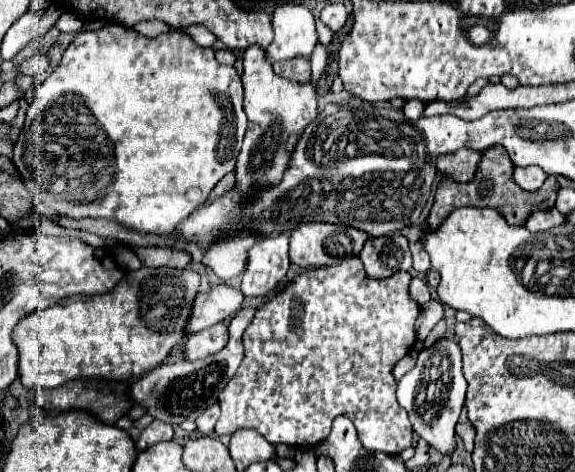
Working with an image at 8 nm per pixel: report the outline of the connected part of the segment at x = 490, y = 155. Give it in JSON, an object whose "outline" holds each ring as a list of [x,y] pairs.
{"outline":[[[495,146],[481,154],[479,168],[471,182],[453,182],[453,180],[449,180],[449,176],[441,180],[441,184],[437,186],[437,192],[435,192],[435,202],[433,202],[431,214],[427,218],[427,224],[429,224],[429,228],[439,228],[439,224],[443,224],[445,218],[459,206],[479,206],[479,208],[487,206],[487,208],[495,208],[511,226],[523,226],[523,222],[527,220],[527,216],[531,212],[547,210],[555,204],[557,190],[559,190],[559,184],[557,184],[555,176],[549,176],[545,180],[545,184],[535,192],[525,192],[523,188],[519,188],[513,180],[511,158],[507,156],[507,152],[503,152],[503,148]]]}

